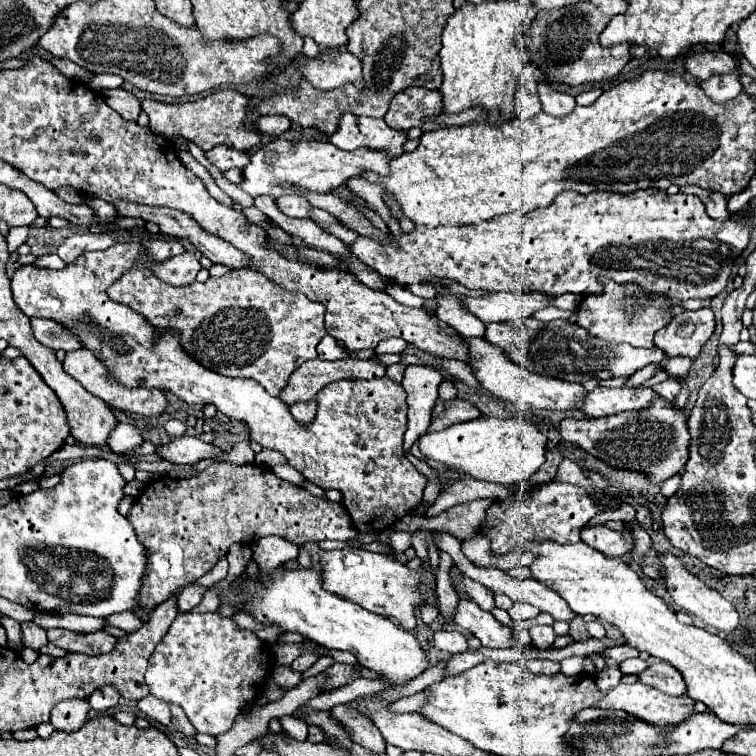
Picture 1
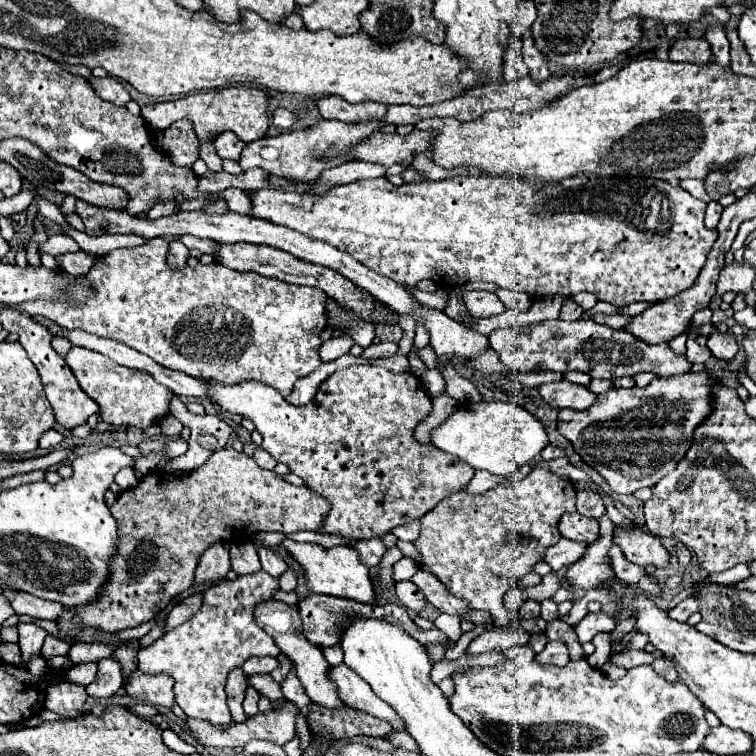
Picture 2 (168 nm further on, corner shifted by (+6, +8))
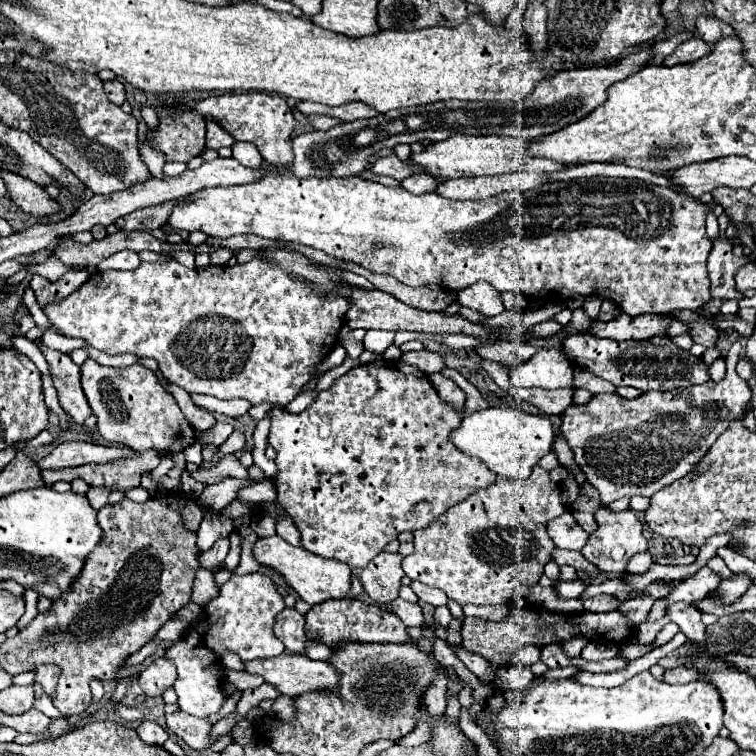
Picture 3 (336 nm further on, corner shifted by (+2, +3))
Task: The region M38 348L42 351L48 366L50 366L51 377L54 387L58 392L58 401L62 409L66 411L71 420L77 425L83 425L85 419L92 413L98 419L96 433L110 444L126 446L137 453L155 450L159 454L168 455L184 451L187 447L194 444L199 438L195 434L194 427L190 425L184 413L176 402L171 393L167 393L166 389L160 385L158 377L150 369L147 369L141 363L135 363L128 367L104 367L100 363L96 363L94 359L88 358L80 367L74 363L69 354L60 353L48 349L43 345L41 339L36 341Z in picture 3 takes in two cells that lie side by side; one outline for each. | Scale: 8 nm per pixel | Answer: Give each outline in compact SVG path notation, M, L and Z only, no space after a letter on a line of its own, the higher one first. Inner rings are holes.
M40 338L36 343L50 366L53 384L58 392L59 404L71 417L71 420L75 421L77 425L83 425L85 419L92 414L92 410L88 406L88 400L81 387L80 367L74 363L69 354L48 349Z
M88 358L80 366L81 370L81 387L84 395L88 400L88 406L92 413L98 419L96 433L110 444L126 446L137 453L155 450L159 454L168 455L184 451L187 447L194 444L199 438L195 434L194 427L190 425L184 413L176 402L171 393L160 385L158 377L150 369L147 369L141 363L135 363L128 367L104 367L96 363L94 359Z

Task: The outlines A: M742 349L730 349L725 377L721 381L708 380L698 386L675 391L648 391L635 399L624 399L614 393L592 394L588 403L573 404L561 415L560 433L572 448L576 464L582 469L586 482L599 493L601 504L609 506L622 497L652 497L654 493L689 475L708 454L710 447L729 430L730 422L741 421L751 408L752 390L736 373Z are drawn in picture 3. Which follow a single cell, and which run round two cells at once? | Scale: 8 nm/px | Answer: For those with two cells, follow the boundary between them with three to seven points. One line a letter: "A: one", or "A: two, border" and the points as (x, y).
A: one

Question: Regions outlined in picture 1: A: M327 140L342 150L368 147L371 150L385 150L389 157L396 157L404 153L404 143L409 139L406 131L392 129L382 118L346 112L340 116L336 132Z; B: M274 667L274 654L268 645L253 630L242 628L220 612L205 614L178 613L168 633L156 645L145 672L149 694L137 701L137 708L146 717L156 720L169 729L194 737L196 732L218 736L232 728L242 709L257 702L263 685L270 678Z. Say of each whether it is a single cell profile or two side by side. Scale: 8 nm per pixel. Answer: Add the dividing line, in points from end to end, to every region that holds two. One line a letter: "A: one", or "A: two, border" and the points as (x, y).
A: one
B: two, border (149, 693), (160, 700), (176, 703), (197, 731)

